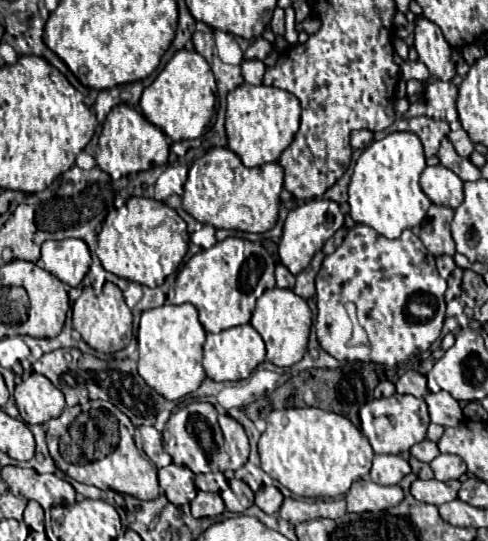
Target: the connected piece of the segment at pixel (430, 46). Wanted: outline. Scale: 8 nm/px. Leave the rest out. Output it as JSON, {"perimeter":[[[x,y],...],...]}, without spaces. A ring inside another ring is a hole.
{"perimeter":[[[415,17],[413,27],[415,27],[415,49],[419,61],[427,65],[433,77],[451,81],[455,77],[455,63],[451,61],[451,47],[449,43],[445,43],[441,29],[425,17]]]}

